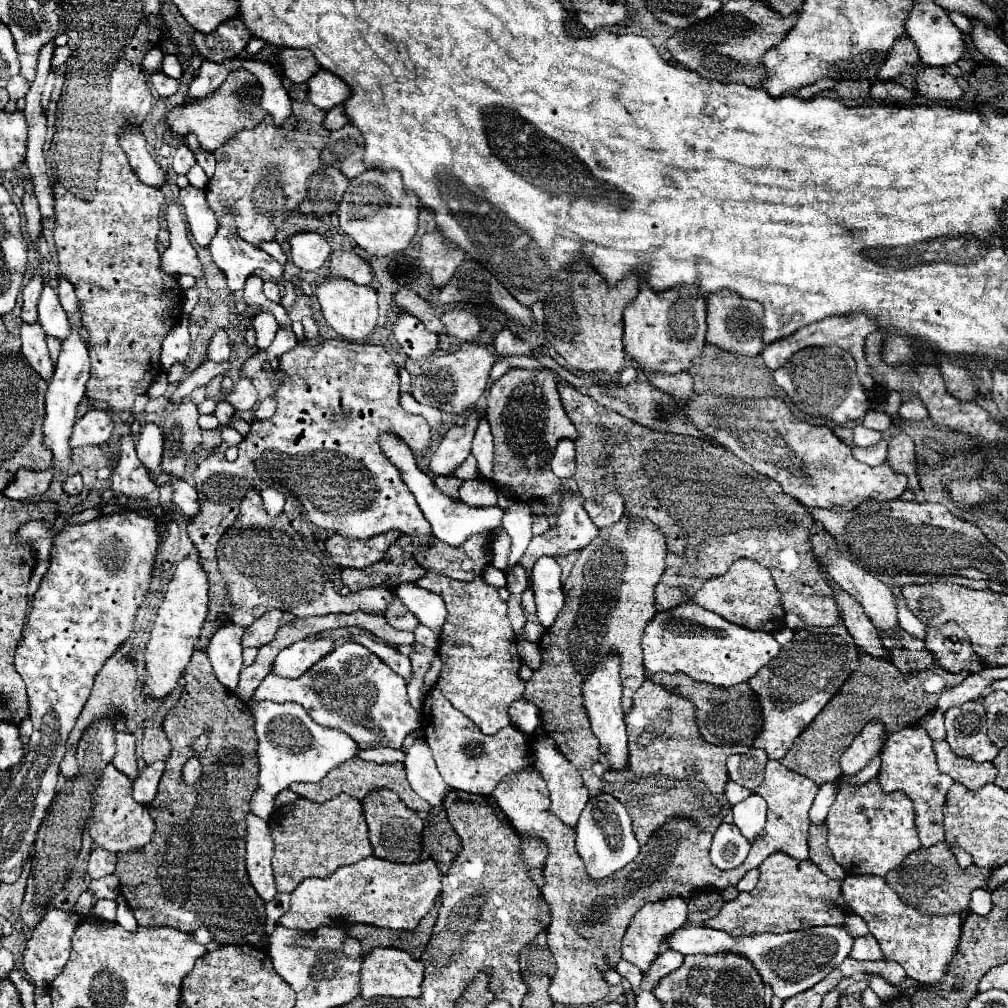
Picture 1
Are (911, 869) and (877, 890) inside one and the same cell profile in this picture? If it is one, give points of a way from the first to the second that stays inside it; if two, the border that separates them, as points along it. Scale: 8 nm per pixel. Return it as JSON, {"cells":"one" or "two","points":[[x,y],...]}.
{"cells":"two","points":[[885,877],[888,885],[899,894],[903,902],[911,904],[911,906],[923,912],[936,915],[949,915],[952,913],[963,915]]}

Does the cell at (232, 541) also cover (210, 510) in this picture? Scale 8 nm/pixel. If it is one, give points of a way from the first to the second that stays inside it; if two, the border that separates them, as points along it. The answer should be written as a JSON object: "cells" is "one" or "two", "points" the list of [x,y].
{"cells":"two","points":[[229,596],[227,596],[225,589],[225,581],[219,574],[216,563],[216,549],[219,540],[235,523],[247,492],[250,489],[254,489]]}

